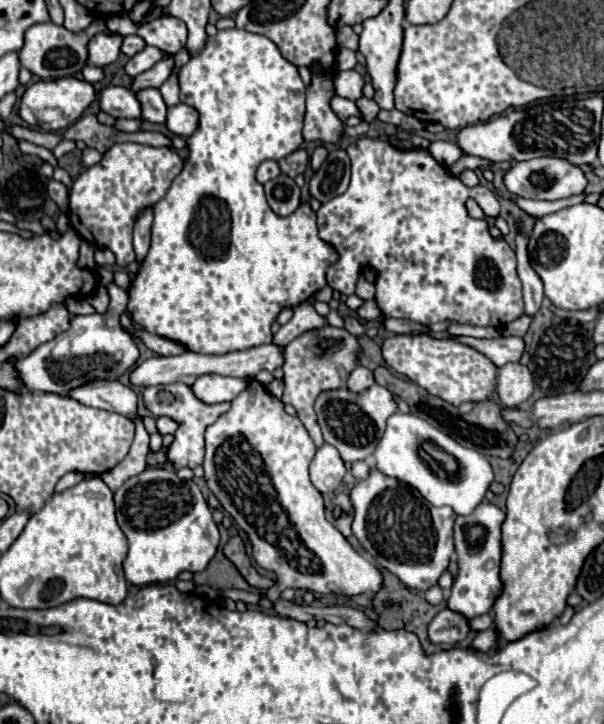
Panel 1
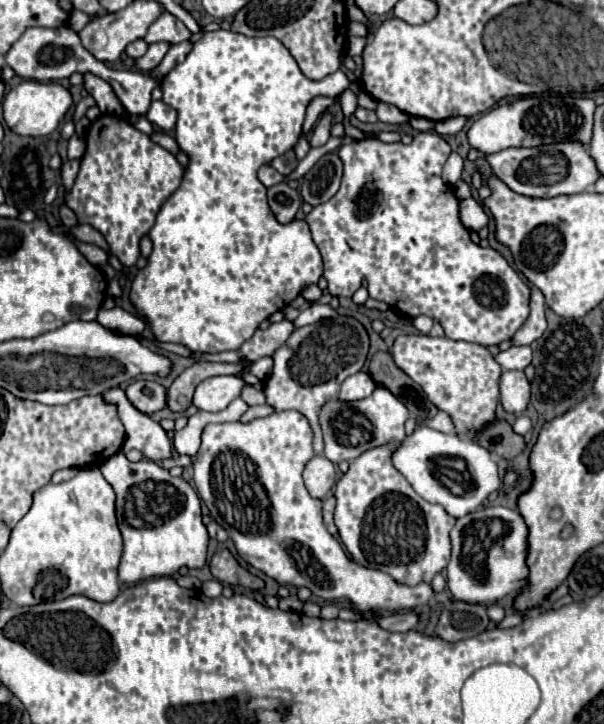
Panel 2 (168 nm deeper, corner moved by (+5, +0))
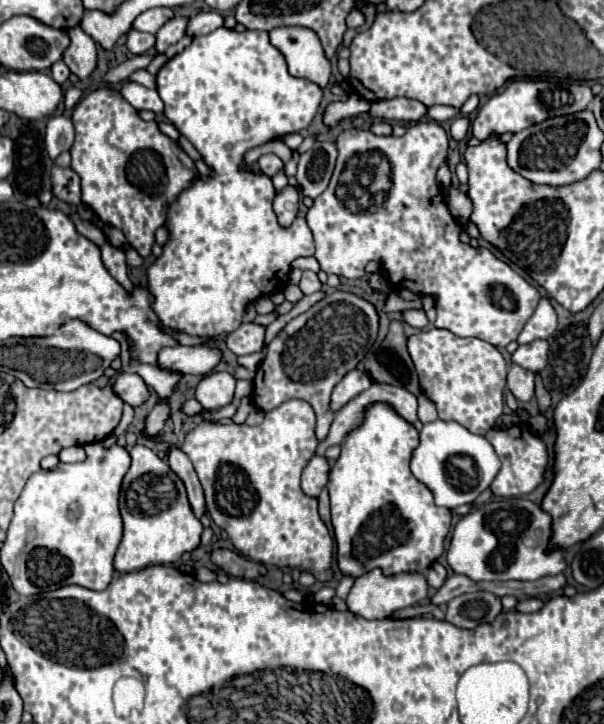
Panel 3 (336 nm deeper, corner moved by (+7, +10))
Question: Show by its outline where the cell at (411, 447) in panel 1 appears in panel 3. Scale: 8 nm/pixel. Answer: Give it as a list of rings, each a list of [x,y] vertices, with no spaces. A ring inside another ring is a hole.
[[[429,422],[423,426],[419,436],[421,444],[413,452],[411,472],[417,480],[429,486],[437,506],[457,508],[461,504],[471,504],[483,490],[491,486],[497,470],[501,468],[501,462],[497,462],[497,454],[493,454],[493,446],[489,446],[487,438],[469,432],[457,422]]]

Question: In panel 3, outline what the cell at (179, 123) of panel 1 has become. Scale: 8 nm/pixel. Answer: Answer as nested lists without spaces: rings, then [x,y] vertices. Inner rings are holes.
[[[125,82],[121,86],[121,94],[137,110],[153,110],[155,114],[163,114],[163,102],[161,102],[157,90],[145,88],[137,82]]]

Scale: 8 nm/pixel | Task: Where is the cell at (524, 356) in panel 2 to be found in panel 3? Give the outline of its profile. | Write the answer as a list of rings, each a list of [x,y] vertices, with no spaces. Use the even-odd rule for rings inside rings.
[[[537,340],[527,346],[519,346],[517,352],[511,356],[515,364],[531,372],[541,372],[545,368],[547,358],[549,358],[549,344],[545,340]]]

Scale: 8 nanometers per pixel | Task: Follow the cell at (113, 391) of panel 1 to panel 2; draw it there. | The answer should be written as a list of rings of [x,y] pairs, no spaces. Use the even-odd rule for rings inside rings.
[[[109,388],[107,392],[101,394],[105,404],[115,404],[119,412],[119,420],[125,426],[125,442],[123,442],[123,452],[129,452],[131,448],[137,448],[143,452],[145,458],[149,460],[163,460],[171,456],[171,440],[167,438],[165,430],[151,420],[147,414],[139,412],[125,396],[121,388]]]

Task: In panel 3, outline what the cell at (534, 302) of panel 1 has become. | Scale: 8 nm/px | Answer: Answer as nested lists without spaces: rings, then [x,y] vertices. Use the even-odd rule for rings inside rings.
[[[543,298],[535,310],[535,314],[525,324],[519,334],[519,344],[531,344],[533,340],[547,340],[557,332],[557,314],[547,298]]]

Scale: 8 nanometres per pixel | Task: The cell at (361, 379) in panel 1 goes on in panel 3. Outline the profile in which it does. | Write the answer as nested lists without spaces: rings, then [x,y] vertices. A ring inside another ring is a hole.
[[[351,370],[349,374],[345,374],[345,378],[333,388],[331,412],[337,412],[341,406],[345,406],[349,400],[353,400],[369,386],[371,386],[371,378],[363,370]]]

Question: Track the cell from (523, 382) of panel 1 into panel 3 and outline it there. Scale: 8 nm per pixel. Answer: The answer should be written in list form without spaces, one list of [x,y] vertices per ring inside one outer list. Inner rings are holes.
[[[513,364],[507,374],[507,388],[519,402],[529,402],[535,394],[535,374]]]

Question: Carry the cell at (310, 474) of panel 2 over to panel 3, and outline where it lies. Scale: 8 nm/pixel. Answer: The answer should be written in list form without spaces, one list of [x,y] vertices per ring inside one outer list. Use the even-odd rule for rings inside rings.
[[[313,456],[309,460],[309,464],[303,470],[301,476],[301,488],[307,496],[317,498],[319,492],[323,490],[323,486],[327,484],[327,476],[329,476],[329,464],[325,458],[321,456]]]

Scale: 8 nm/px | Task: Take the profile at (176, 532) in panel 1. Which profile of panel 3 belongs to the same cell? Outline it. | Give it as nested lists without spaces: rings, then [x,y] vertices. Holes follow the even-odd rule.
[[[135,446],[131,450],[131,468],[121,486],[121,516],[123,516],[123,540],[115,554],[115,570],[133,572],[153,564],[173,564],[185,552],[193,552],[199,546],[203,532],[201,522],[195,518],[183,482],[151,448]]]

